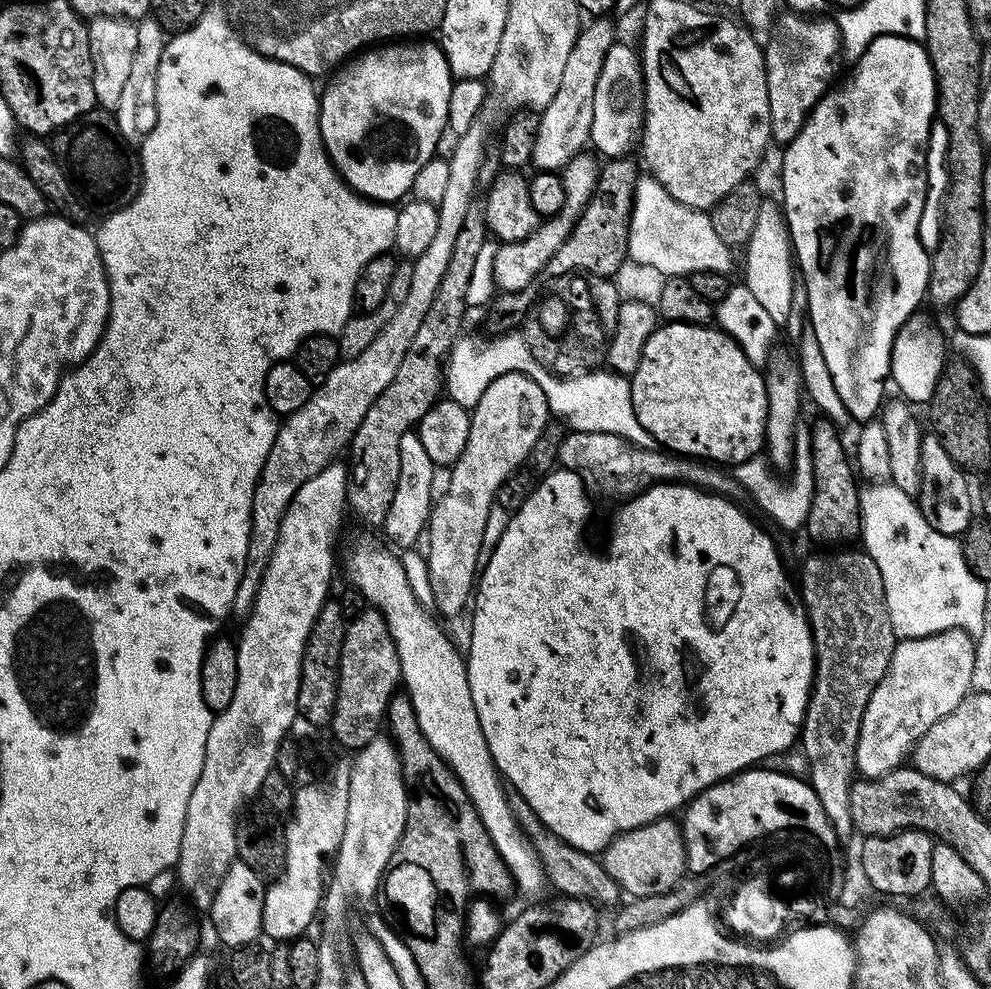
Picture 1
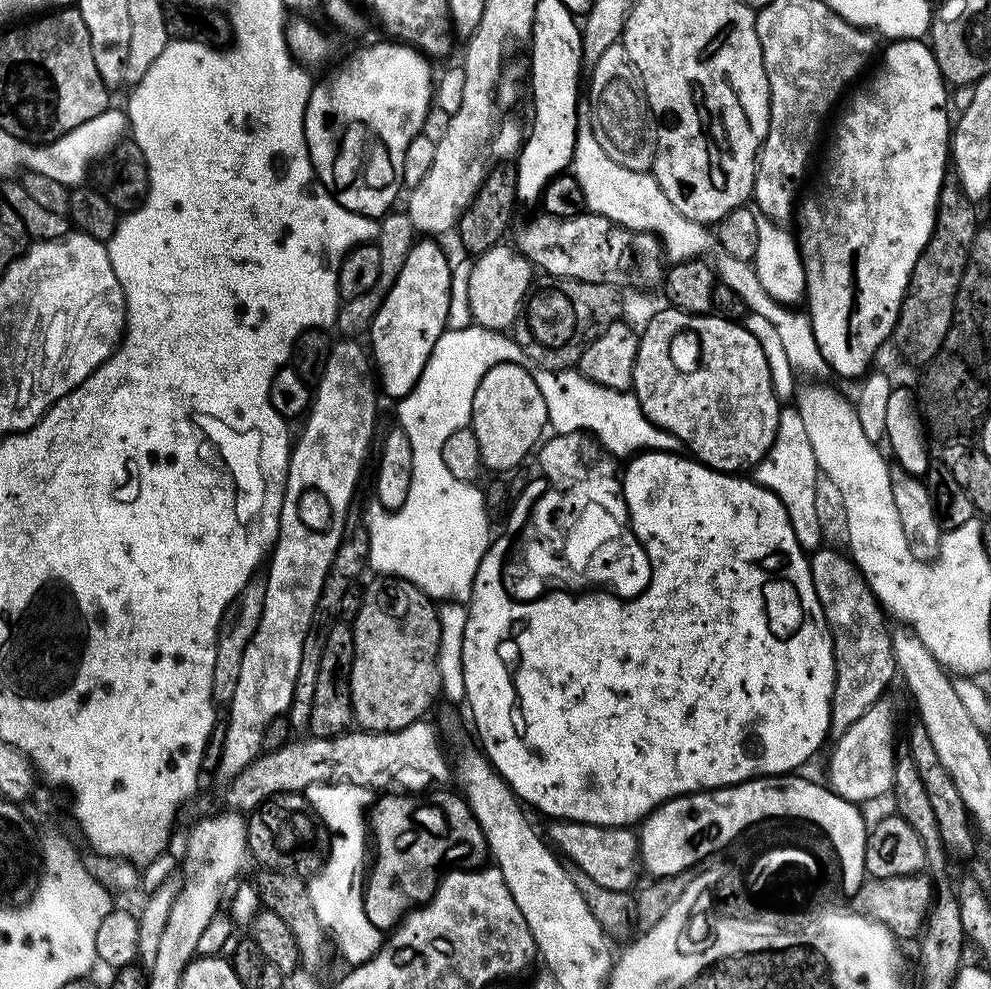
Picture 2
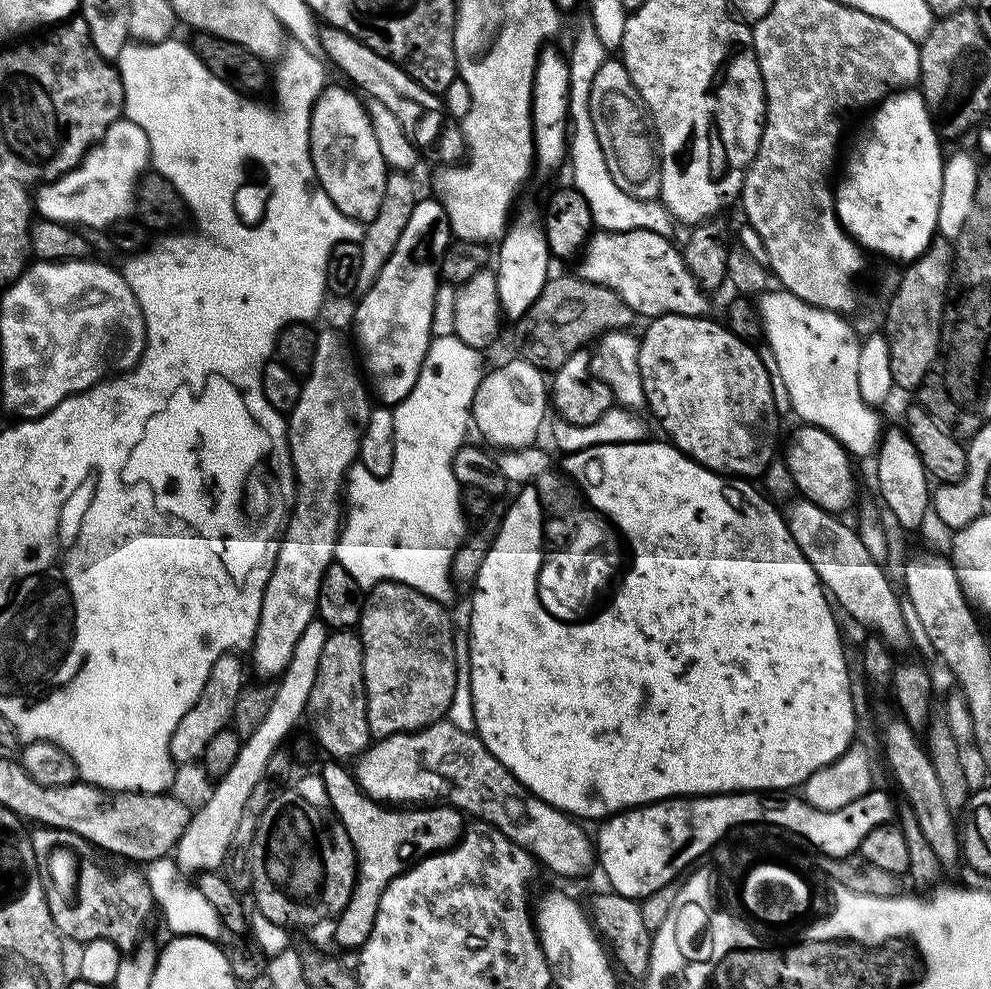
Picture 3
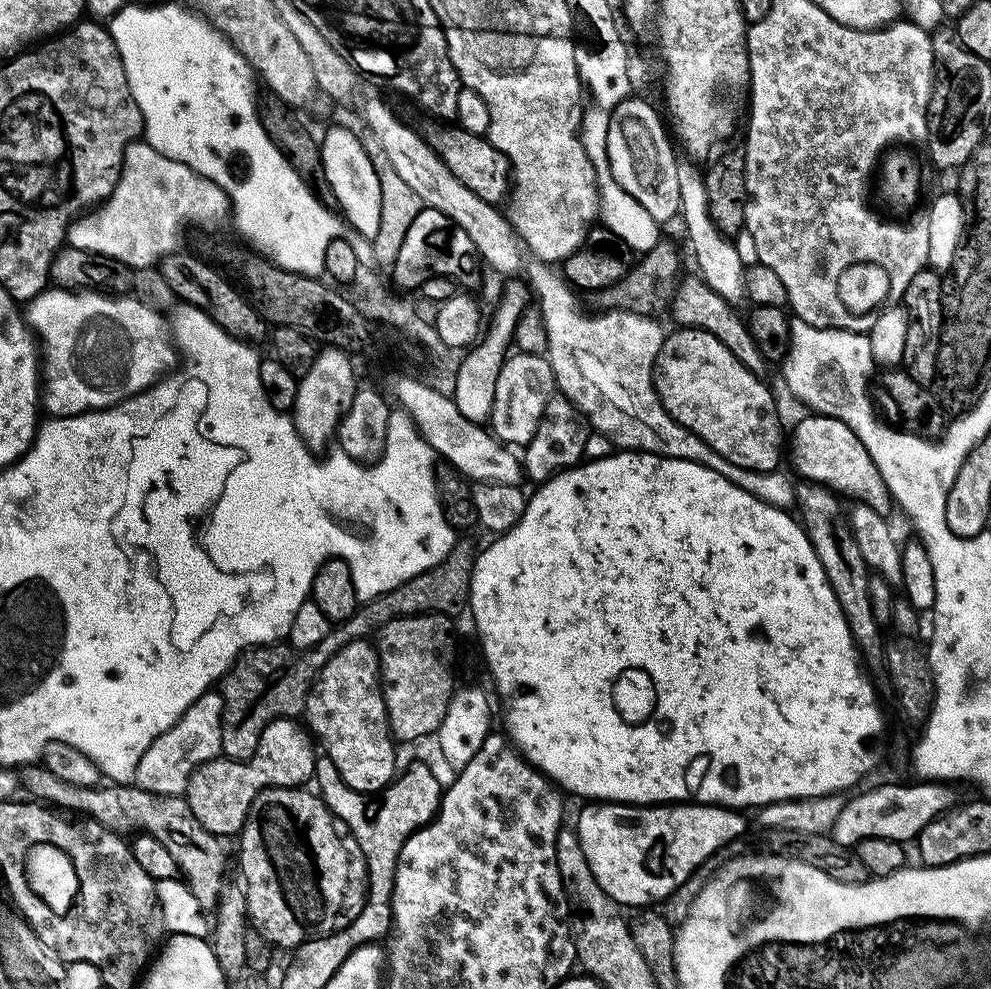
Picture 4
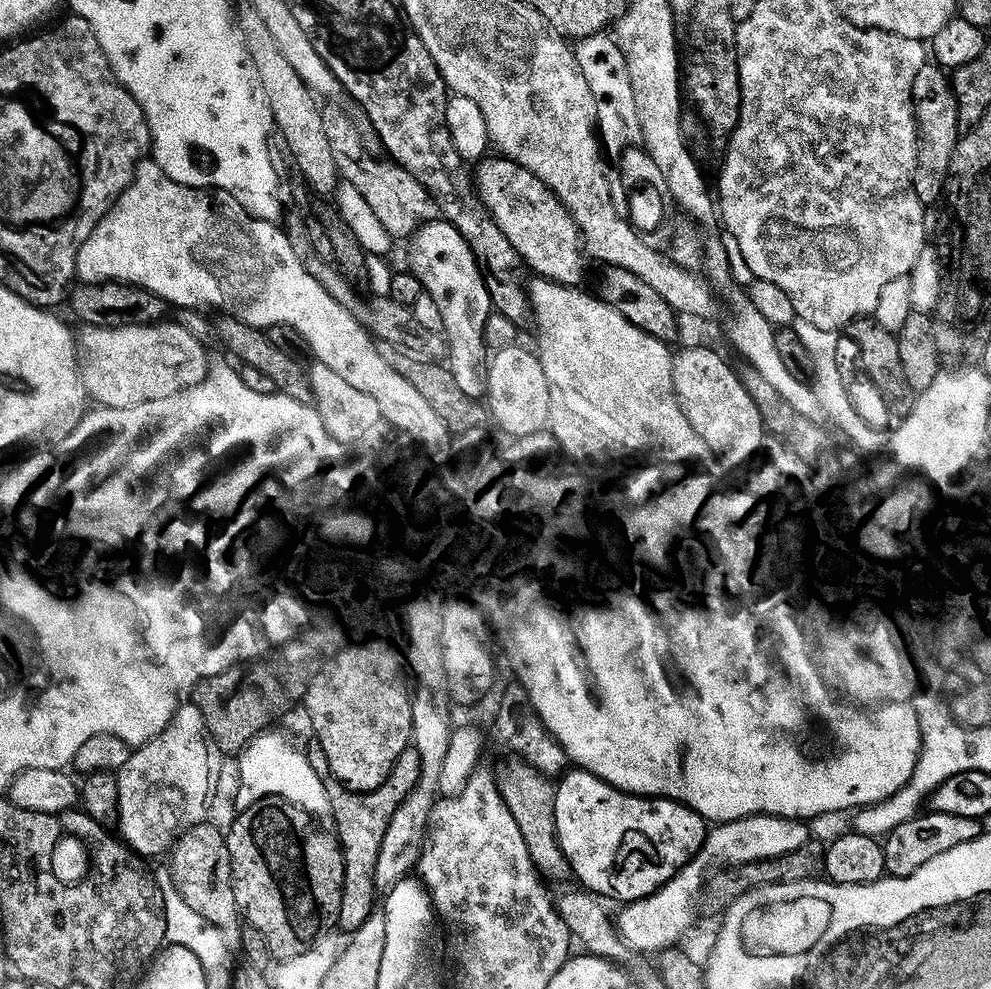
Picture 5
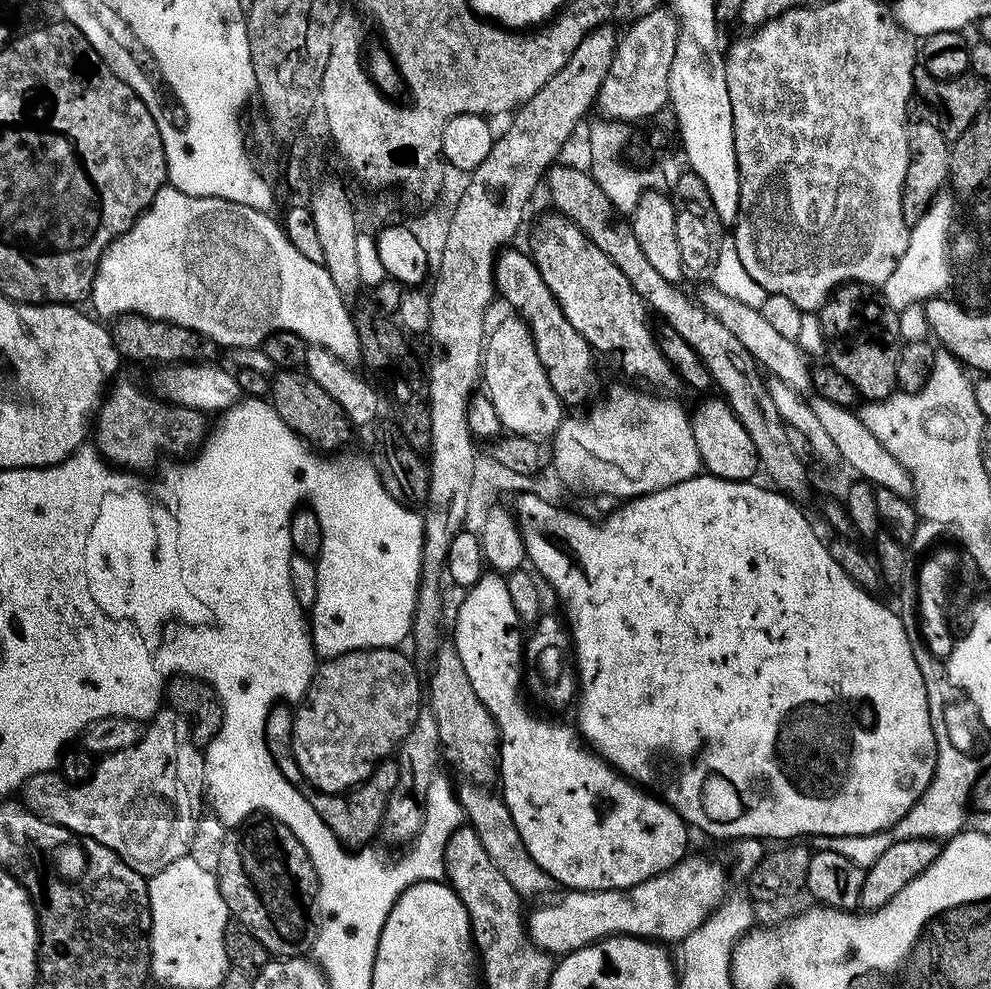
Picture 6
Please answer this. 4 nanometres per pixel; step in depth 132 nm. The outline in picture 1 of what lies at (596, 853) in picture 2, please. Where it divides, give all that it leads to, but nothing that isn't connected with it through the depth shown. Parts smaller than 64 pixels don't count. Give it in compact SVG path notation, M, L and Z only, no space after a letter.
M661 818L615 836L602 853L602 863L606 874L629 897L662 894L681 880L688 867L681 825L672 818Z

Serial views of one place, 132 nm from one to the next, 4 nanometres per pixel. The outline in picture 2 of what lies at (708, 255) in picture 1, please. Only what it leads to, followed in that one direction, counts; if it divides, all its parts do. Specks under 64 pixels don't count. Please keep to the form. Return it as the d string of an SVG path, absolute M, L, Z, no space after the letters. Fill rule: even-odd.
M580 122L577 126L576 145L570 165L571 175L576 177L578 186L582 186L584 202L589 213L604 215L620 224L638 232L652 232L660 241L663 255L673 265L686 260L704 258L707 252L714 248L714 236L705 225L686 218L666 198L662 186L658 186L651 171L635 172L626 170L626 166L618 166L602 146L594 138L591 123ZM717 251L716 262L714 261L715 275L719 283L730 286L730 290L738 293L738 298L742 298L745 309L752 314L760 314L767 319L778 330L778 335L782 340L783 349L786 350L786 356L797 373L800 372L820 372L825 371L826 365L822 354L816 345L816 339L812 333L812 321L803 311L795 307L780 304L762 288L758 280L758 274L755 273L753 265L742 258L730 258L730 254Z

